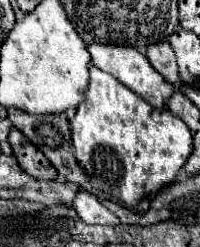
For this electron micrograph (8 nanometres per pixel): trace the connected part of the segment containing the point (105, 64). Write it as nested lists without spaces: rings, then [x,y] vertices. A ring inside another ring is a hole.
[[[91,44],[89,46],[89,54],[91,54],[91,62],[101,68],[103,72],[109,72],[111,76],[115,76],[121,84],[125,84],[129,90],[133,90],[137,96],[141,96],[145,102],[149,102],[153,108],[165,108],[167,100],[173,96],[175,92],[175,84],[171,84],[169,80],[165,80],[151,64],[149,60],[137,52],[135,48],[129,46],[105,46],[105,44]]]

